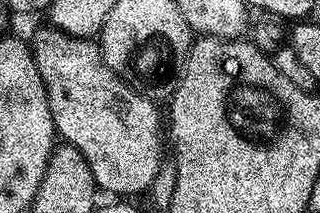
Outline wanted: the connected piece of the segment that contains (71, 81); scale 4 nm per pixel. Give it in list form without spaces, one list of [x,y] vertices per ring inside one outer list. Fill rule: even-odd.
[[[49,28],[50,30],[38,30],[34,34],[34,42],[32,41],[32,51],[36,60],[36,68],[40,72],[40,80],[44,80],[44,88],[48,96],[48,108],[52,112],[52,120],[57,137],[63,143],[75,146],[84,156],[84,160],[88,160],[88,168],[94,177],[95,187],[99,191],[107,190],[110,196],[130,196],[126,194],[136,194],[140,190],[149,191],[153,187],[154,179],[158,177],[163,169],[162,163],[162,130],[164,134],[164,122],[158,119],[159,107],[144,95],[139,94],[129,82],[125,82],[116,72],[112,72],[112,68],[108,68],[108,64],[102,59],[102,48],[97,41],[88,38],[77,38],[72,34],[66,34],[65,31],[57,28]]]

